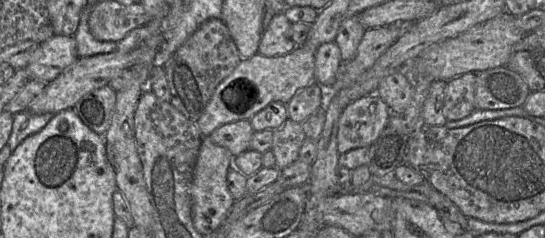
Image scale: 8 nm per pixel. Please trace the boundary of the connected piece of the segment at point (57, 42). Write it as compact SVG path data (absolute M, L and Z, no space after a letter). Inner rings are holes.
M54 35L39 44L25 69L30 80L49 83L78 58L73 36Z

